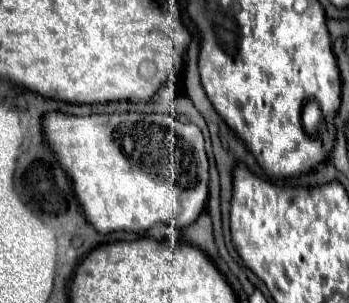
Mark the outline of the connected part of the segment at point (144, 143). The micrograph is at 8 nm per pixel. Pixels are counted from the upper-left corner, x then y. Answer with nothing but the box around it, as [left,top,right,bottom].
[45,113,209,233]

